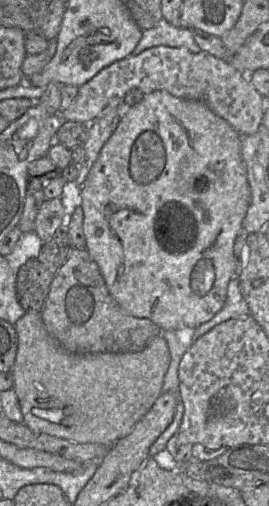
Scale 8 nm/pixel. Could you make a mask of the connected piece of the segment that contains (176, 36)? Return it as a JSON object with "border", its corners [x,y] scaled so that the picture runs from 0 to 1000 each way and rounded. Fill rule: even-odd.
{"border":[[[606,34],[572,53],[532,59],[520,81],[480,111],[513,109],[535,99],[580,91],[691,95],[714,105],[751,101],[725,83],[710,59],[654,53]]]}

